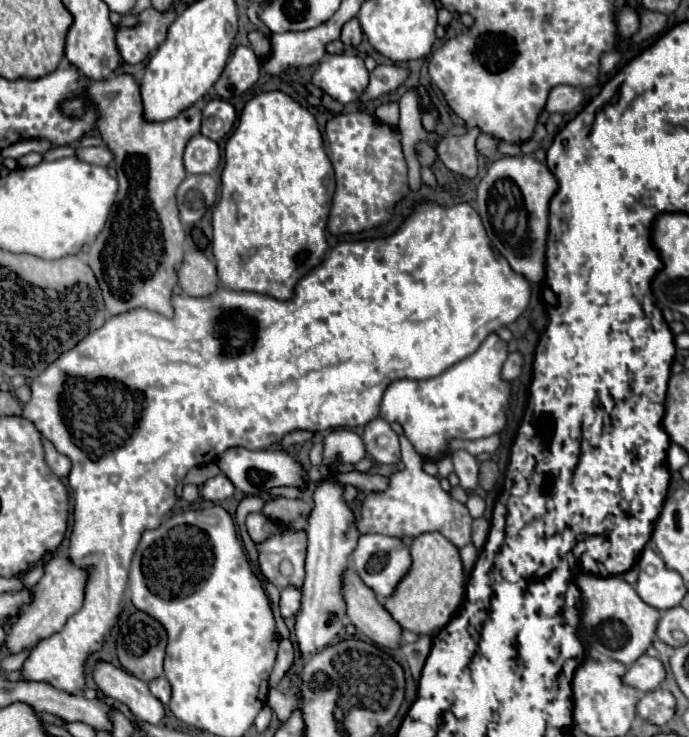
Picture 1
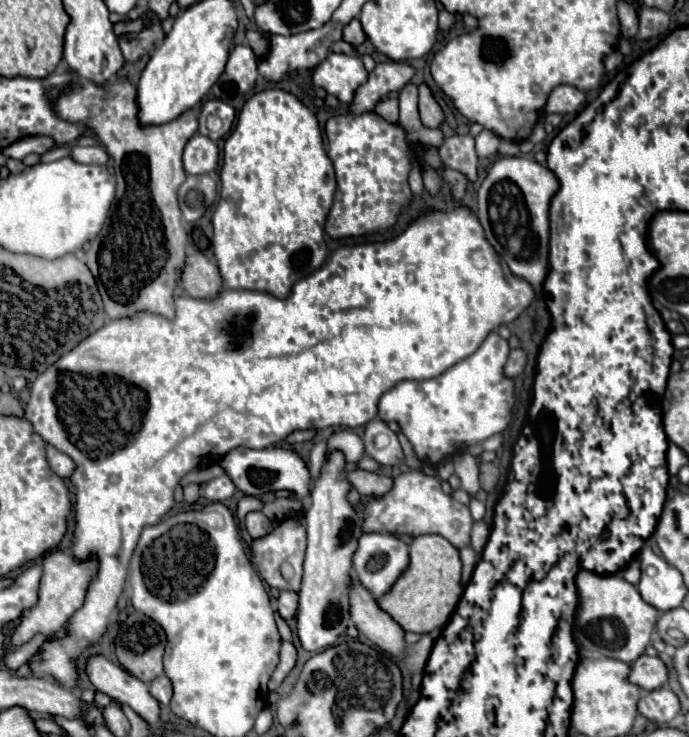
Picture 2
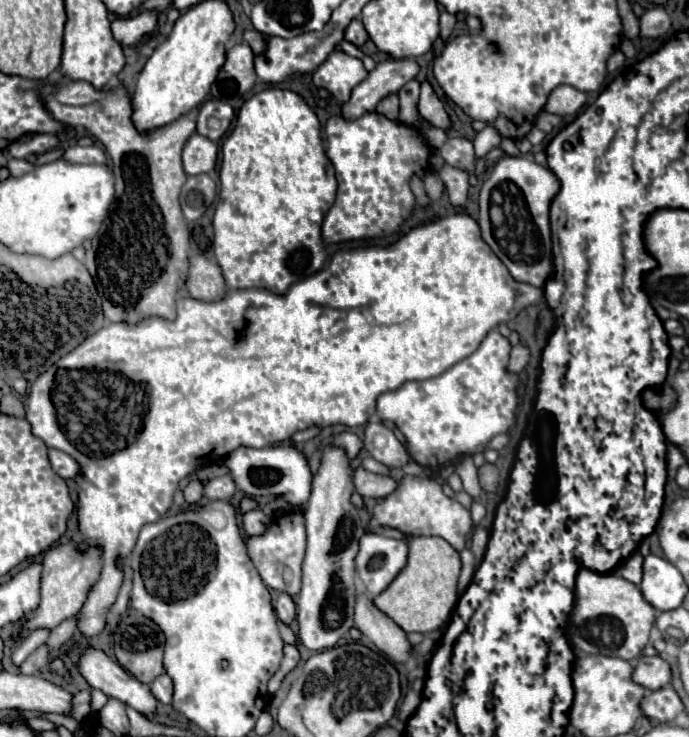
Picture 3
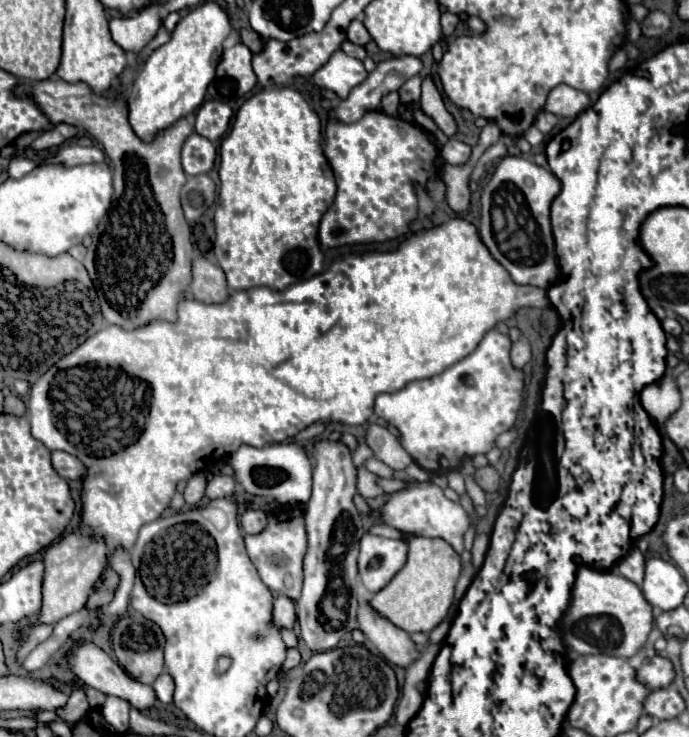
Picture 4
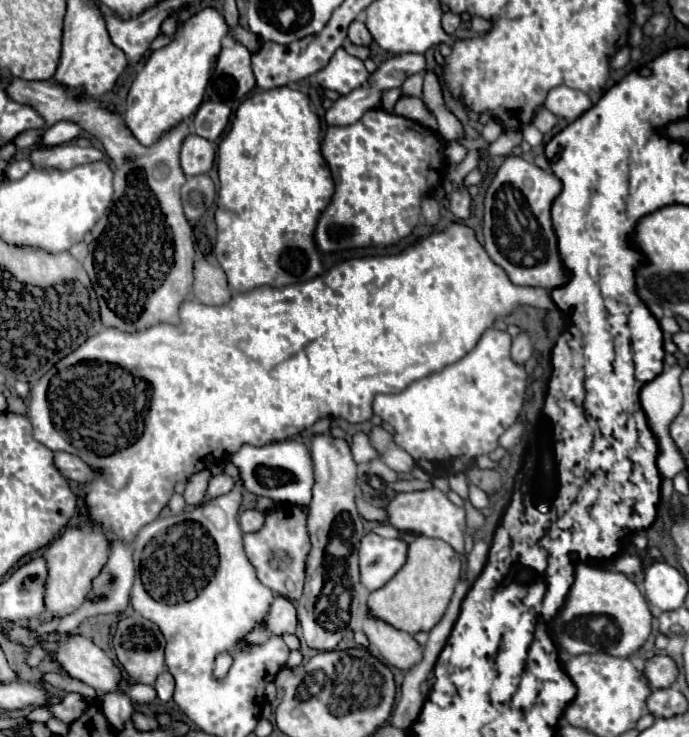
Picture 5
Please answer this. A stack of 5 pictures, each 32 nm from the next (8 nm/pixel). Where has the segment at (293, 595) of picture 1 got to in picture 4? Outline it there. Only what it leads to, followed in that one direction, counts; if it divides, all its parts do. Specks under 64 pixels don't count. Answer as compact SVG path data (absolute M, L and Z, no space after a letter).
M278 596L274 600L274 624L278 628L288 628L292 630L296 622L296 610L294 610L294 602L288 596Z

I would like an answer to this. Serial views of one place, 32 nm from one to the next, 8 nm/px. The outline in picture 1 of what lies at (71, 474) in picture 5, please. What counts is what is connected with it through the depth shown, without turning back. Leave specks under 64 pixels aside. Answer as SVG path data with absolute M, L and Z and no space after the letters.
M42 438L42 446L44 446L44 458L46 458L46 464L48 468L56 474L56 476L68 476L68 470L70 470L70 462L68 458L64 458L62 454L58 454L58 450L46 440Z

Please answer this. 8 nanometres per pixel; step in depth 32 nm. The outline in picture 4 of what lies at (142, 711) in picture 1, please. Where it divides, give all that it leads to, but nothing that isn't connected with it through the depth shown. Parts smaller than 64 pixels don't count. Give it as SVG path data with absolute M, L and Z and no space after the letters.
M92 642L76 644L76 652L74 652L74 656L68 658L68 662L70 662L70 668L74 670L74 674L78 678L82 678L88 686L92 686L92 688L96 688L108 696L112 694L112 696L118 696L122 700L128 700L130 706L136 710L150 710L156 702L156 694L154 694L152 686L146 686L146 684L134 680L132 676L128 676L116 662L110 660L110 656L104 650L100 650Z

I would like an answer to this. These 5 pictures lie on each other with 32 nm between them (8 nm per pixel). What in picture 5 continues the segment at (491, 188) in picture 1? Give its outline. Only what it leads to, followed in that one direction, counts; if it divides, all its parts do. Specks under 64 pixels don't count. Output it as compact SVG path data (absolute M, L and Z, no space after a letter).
M508 156L486 188L482 220L484 246L490 258L502 266L518 286L552 290L552 286L568 282L568 278L564 278L564 266L560 266L560 258L556 258L556 234L550 220L550 206L560 190L560 180L552 172L542 170L520 156Z

